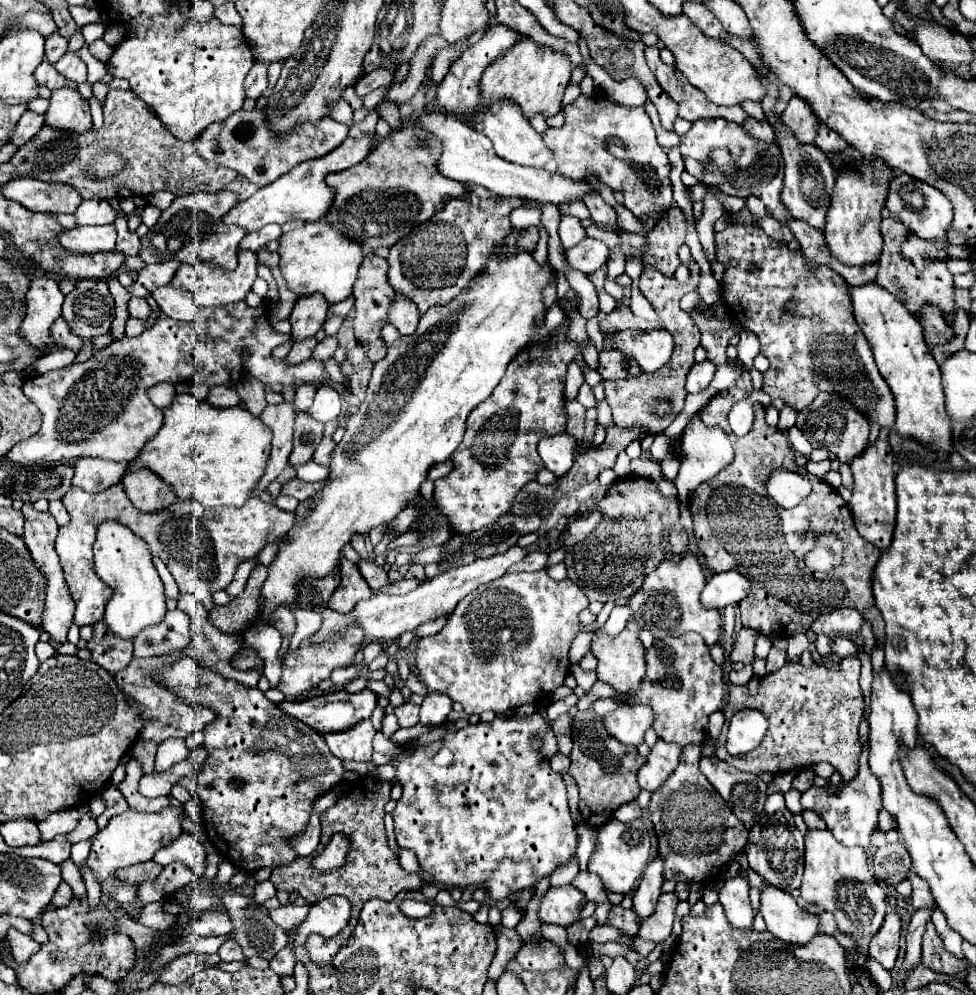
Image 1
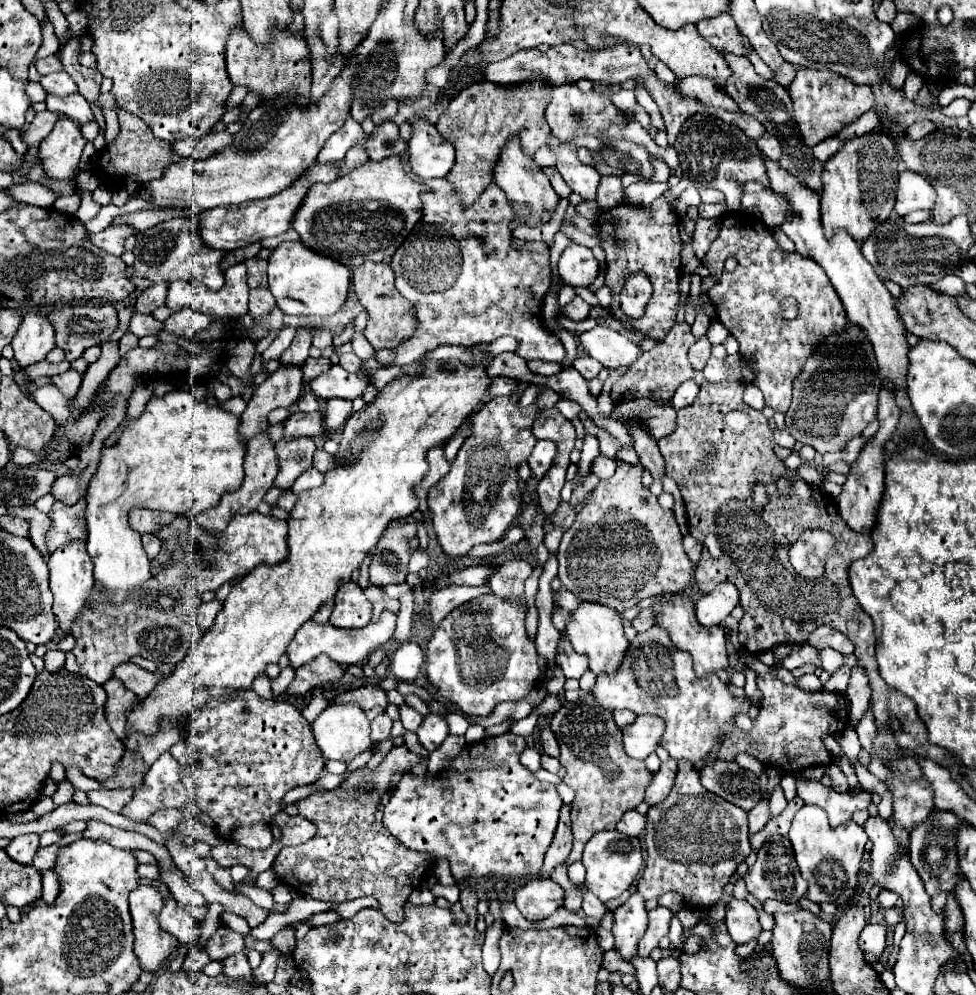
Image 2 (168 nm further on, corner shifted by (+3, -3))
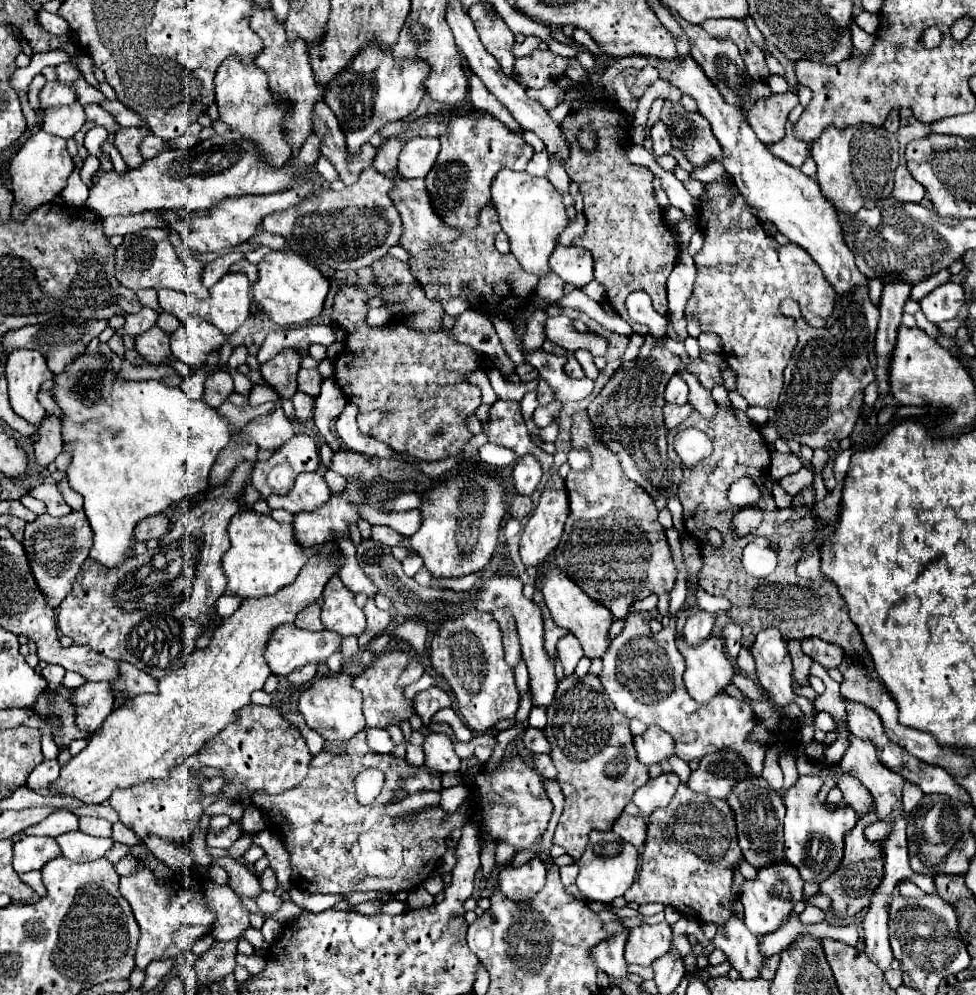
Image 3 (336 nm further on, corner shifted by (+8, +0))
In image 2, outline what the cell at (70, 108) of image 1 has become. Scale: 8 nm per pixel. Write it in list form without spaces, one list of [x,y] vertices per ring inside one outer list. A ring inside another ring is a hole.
[[[63,118],[55,124],[53,132],[39,144],[39,162],[53,180],[69,180],[77,172],[85,140],[81,130]]]

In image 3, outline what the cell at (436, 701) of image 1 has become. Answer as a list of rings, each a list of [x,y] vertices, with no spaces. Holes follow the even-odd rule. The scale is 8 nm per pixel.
[[[428,731],[424,735],[424,753],[426,753],[426,767],[430,771],[440,773],[454,773],[460,769],[460,757],[452,749],[452,741],[446,733]]]

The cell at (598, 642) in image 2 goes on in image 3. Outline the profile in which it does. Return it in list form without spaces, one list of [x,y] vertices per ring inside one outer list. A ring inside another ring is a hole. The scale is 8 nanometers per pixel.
[[[552,565],[548,571],[544,571],[542,593],[544,593],[544,601],[552,613],[554,623],[558,627],[568,629],[580,641],[584,655],[588,659],[600,659],[612,643],[608,639],[608,629],[614,621],[612,613],[604,605],[592,601],[584,591],[580,591],[580,587],[576,587],[576,583],[572,583],[572,579],[568,579],[568,575],[564,575],[564,571],[560,571],[556,565]]]

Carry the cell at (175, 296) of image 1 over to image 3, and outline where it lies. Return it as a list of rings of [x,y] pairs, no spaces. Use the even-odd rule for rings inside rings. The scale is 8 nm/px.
[[[194,315],[180,323],[180,327],[170,335],[170,349],[186,365],[198,367],[206,363],[206,353],[220,349],[226,339],[228,337],[212,323],[204,323],[204,319]]]

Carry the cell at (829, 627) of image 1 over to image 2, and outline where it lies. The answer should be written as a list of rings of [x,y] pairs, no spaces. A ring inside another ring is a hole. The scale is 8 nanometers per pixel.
[[[819,626],[819,628],[809,636],[807,642],[809,642],[813,648],[817,648],[817,650],[833,648],[833,650],[837,650],[837,652],[843,654],[843,656],[853,654],[853,648],[855,648],[849,638],[845,638],[841,632],[833,630],[833,628],[829,628],[829,626]]]

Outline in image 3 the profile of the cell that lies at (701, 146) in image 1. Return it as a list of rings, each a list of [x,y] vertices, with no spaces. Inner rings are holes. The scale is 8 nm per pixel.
[[[666,99],[660,119],[668,125],[674,149],[682,151],[692,167],[704,167],[710,159],[722,157],[722,147],[714,139],[704,115],[686,111],[680,103]]]

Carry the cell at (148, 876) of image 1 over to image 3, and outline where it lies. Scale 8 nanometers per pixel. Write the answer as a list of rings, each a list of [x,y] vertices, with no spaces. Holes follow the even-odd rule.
[[[116,843],[116,845],[106,853],[106,857],[108,857],[112,863],[120,861],[120,859],[126,857],[126,855],[130,855],[130,847],[126,847],[126,845],[122,845],[122,843]]]

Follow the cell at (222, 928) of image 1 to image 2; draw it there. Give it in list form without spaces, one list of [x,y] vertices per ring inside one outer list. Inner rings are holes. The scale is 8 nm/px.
[[[221,926],[205,944],[205,952],[209,954],[209,958],[217,962],[223,962],[223,958],[227,958],[229,954],[237,954],[243,948],[245,948],[245,942],[241,934],[233,932],[227,926]]]

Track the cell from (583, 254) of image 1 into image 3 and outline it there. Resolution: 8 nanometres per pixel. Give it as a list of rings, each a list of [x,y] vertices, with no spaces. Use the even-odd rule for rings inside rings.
[[[556,245],[552,259],[550,259],[550,267],[552,271],[566,283],[574,285],[574,287],[584,287],[586,283],[590,283],[594,277],[594,263],[592,263],[592,255],[588,249],[576,247],[576,245]]]

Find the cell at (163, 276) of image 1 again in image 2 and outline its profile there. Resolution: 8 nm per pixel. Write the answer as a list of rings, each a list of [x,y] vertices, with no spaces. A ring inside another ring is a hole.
[[[159,282],[159,284],[143,290],[143,294],[135,302],[135,310],[141,312],[141,314],[153,314],[155,308],[165,304],[165,294],[167,294],[165,282]]]

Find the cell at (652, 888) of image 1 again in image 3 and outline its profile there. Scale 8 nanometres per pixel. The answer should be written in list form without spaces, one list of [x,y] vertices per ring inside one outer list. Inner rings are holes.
[[[616,915],[616,923],[622,925],[624,931],[618,931],[614,935],[610,935],[608,939],[604,939],[600,945],[596,945],[592,949],[592,957],[598,965],[600,971],[604,971],[606,975],[612,977],[626,977],[628,975],[628,963],[624,959],[624,947],[628,943],[630,931],[624,927],[622,917]]]

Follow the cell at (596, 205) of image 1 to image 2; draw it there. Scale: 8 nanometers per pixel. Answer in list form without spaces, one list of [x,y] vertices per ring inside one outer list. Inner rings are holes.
[[[551,134],[547,146],[555,154],[557,162],[555,168],[567,182],[567,186],[581,194],[583,200],[595,200],[595,192],[599,186],[599,172],[593,166],[583,164],[577,158],[579,148],[589,148],[589,150],[603,150],[608,148],[601,140],[589,138],[589,136],[577,136],[571,140],[559,140],[555,134]]]

